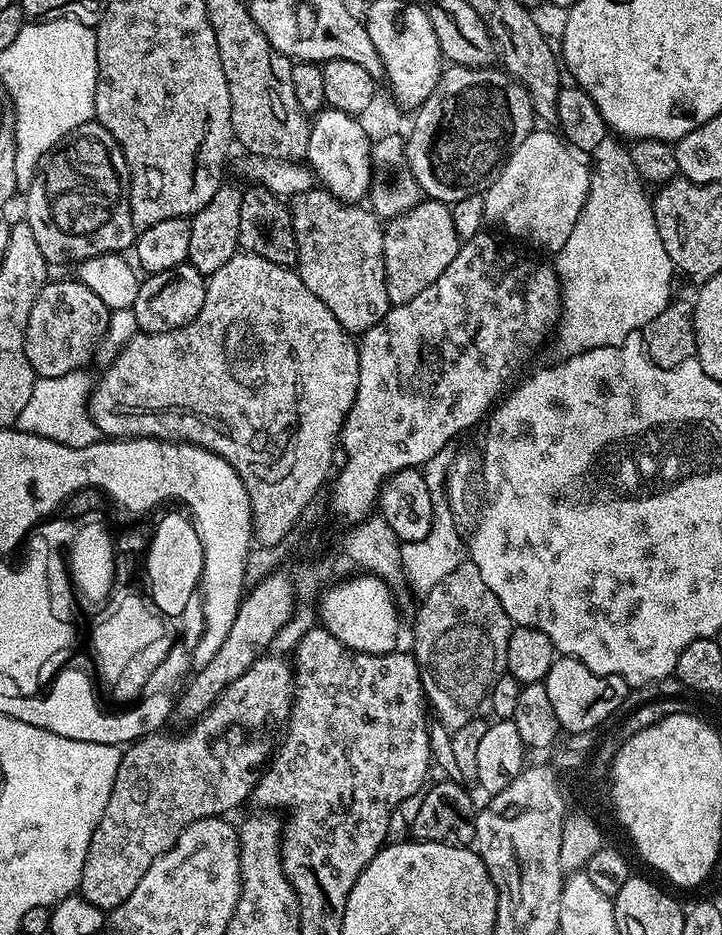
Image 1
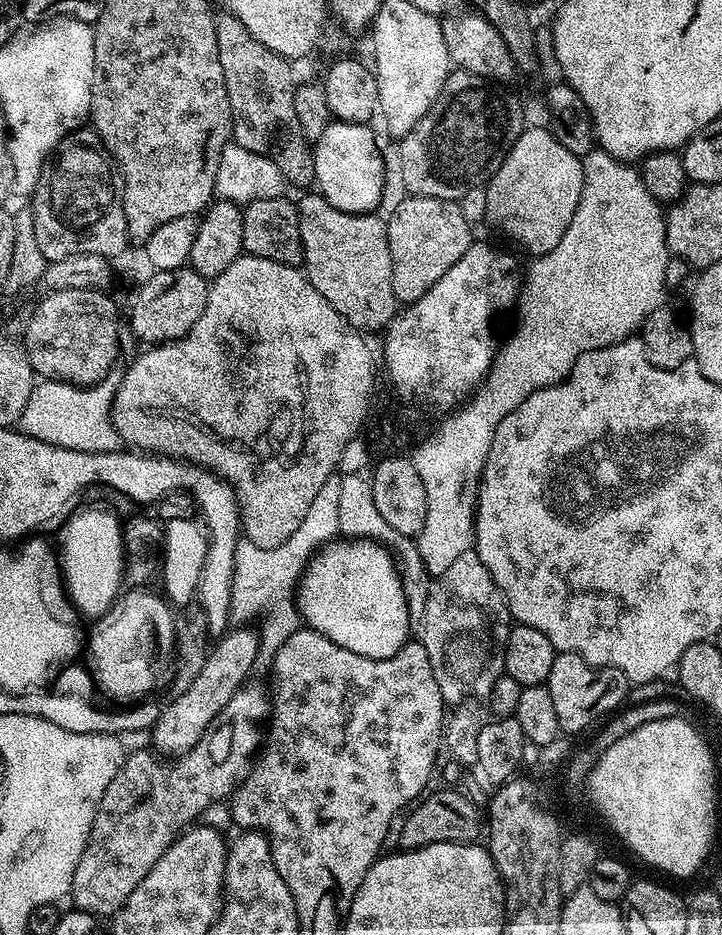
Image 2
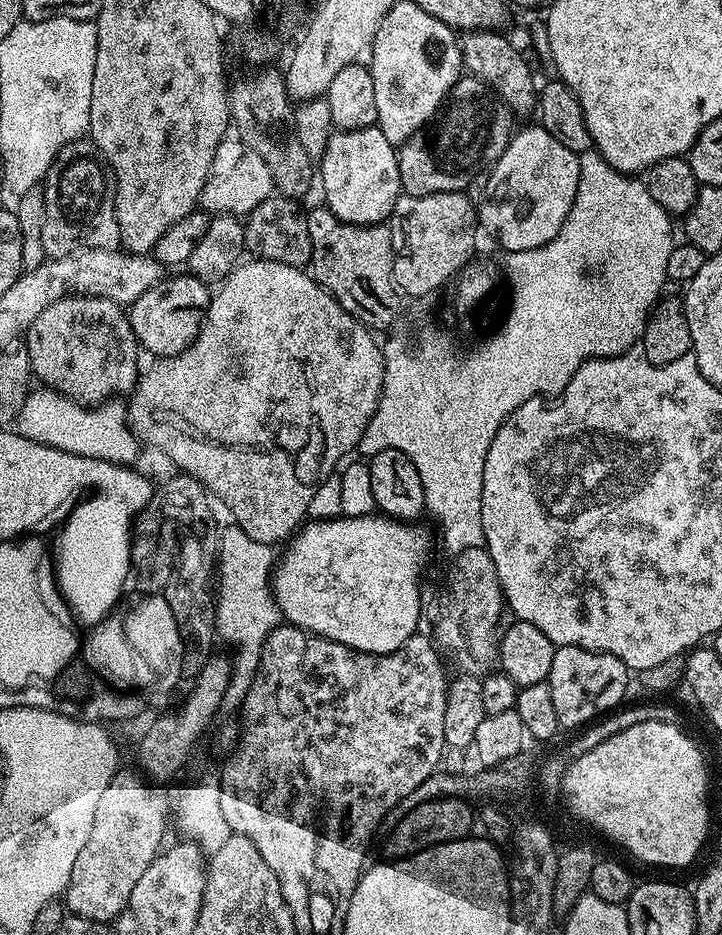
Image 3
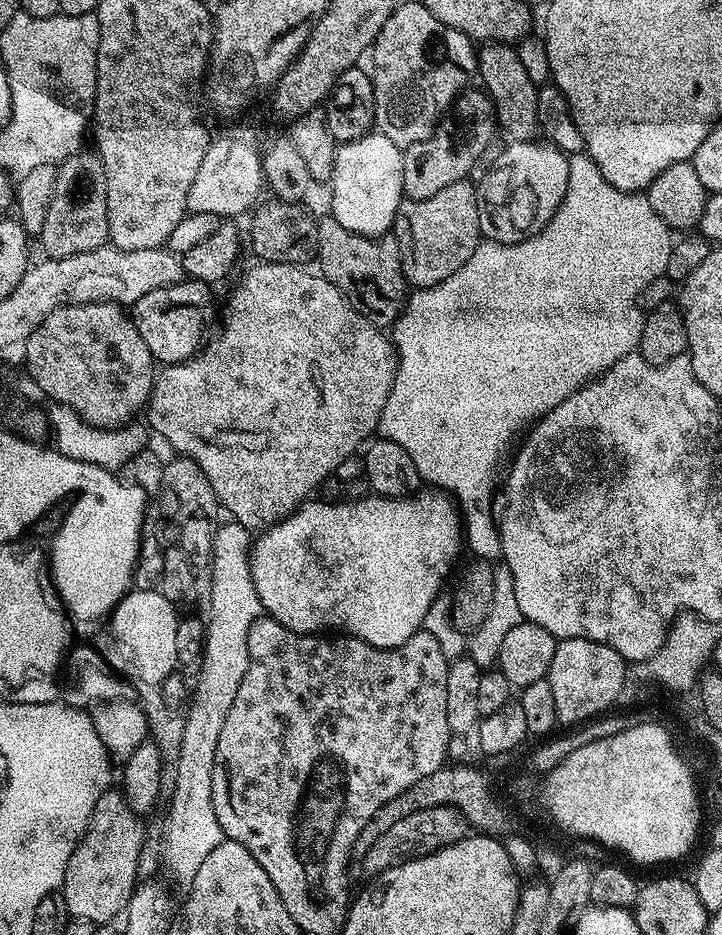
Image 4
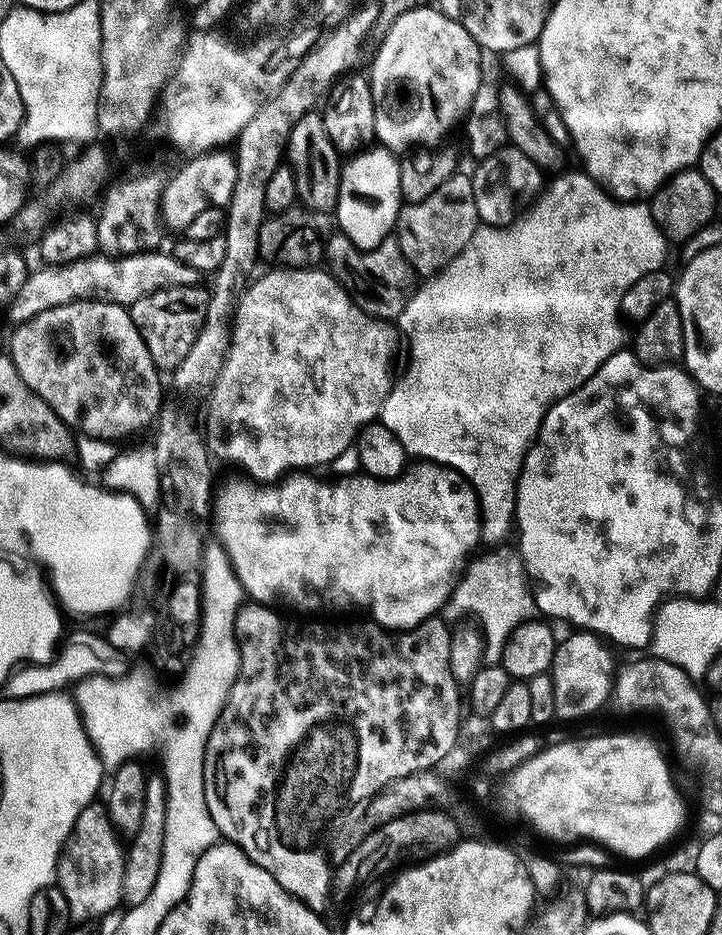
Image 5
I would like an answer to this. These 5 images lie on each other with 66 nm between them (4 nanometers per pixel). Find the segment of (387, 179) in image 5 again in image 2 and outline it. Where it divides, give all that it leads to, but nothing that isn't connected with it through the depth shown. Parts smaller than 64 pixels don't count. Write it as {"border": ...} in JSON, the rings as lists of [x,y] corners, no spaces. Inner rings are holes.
{"border":[[[333,122],[322,130],[312,148],[315,187],[320,187],[319,195],[325,196],[330,206],[343,212],[375,213],[384,196],[384,160],[370,129],[368,124]]]}

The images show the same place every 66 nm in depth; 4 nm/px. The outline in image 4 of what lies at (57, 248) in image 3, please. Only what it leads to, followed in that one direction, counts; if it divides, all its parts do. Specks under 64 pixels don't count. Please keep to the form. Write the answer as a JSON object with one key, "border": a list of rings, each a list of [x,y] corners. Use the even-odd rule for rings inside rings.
{"border":[[[81,150],[59,161],[54,194],[50,198],[50,210],[46,210],[46,222],[42,222],[38,240],[44,247],[43,255],[57,260],[82,254],[86,250],[98,250],[109,243],[106,174],[95,151]]]}

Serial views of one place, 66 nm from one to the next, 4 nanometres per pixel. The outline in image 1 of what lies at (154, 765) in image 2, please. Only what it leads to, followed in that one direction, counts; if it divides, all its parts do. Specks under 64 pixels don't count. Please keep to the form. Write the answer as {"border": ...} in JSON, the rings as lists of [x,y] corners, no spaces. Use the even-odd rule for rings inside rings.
{"border":[[[265,654],[259,660],[253,662],[252,668],[246,670],[246,674],[242,674],[242,678],[234,678],[234,682],[230,682],[230,686],[226,686],[226,690],[220,692],[220,696],[204,711],[204,715],[199,720],[187,725],[188,733],[180,732],[177,736],[167,736],[167,731],[157,730],[151,732],[148,736],[139,737],[135,742],[123,749],[118,774],[114,778],[114,790],[110,790],[110,802],[106,802],[106,810],[94,830],[90,850],[86,854],[86,862],[82,866],[82,878],[80,879],[78,892],[79,895],[86,898],[86,902],[98,906],[106,914],[111,912],[113,908],[122,906],[122,902],[126,902],[126,898],[130,898],[130,894],[134,894],[134,886],[138,886],[138,882],[142,882],[143,876],[146,875],[146,870],[150,870],[150,866],[154,866],[156,859],[166,850],[170,850],[174,846],[174,842],[178,842],[182,830],[186,830],[186,826],[190,826],[190,822],[201,820],[207,816],[223,817],[228,814],[224,812],[232,812],[239,804],[245,803],[247,805],[249,803],[252,791],[256,788],[258,773],[262,768],[260,764],[267,765],[269,763],[270,757],[277,747],[278,737],[281,735],[282,729],[287,725],[288,717],[292,714],[294,668],[289,661],[287,664],[284,660],[287,659],[280,654]]]}

